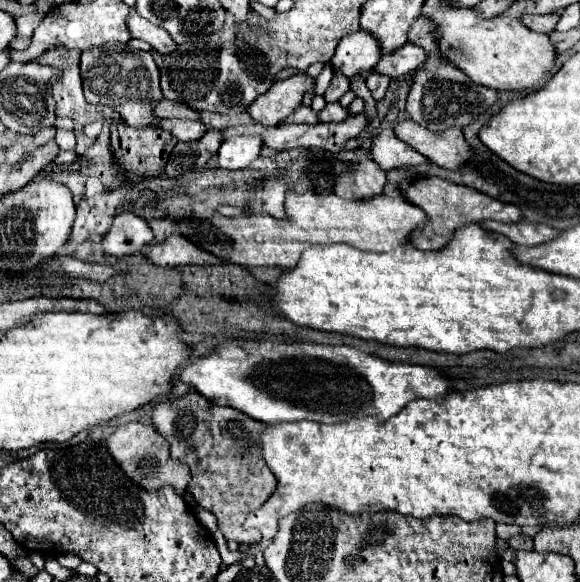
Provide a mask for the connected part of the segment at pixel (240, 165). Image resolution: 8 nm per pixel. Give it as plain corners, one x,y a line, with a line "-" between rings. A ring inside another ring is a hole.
232,136
222,142
218,152
218,164
228,170
244,170
258,158
262,148
262,136

